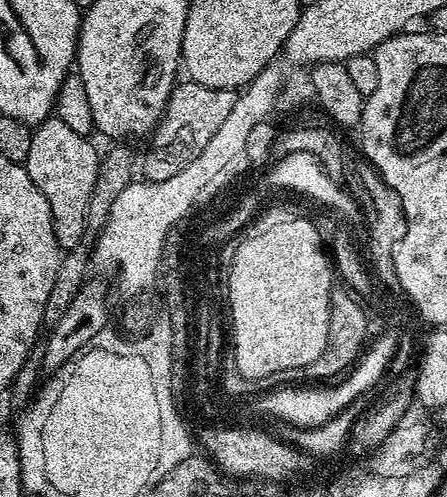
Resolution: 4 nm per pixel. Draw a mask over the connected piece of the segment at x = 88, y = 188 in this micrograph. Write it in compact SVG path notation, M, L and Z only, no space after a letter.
M50 115L33 129L31 151L23 163L27 175L31 175L31 183L35 183L35 187L47 195L47 203L51 203L55 239L65 251L82 244L87 237L87 203L95 191L95 179L101 166L99 149L97 153L91 142L89 137L79 135L79 131L71 131L67 123Z

